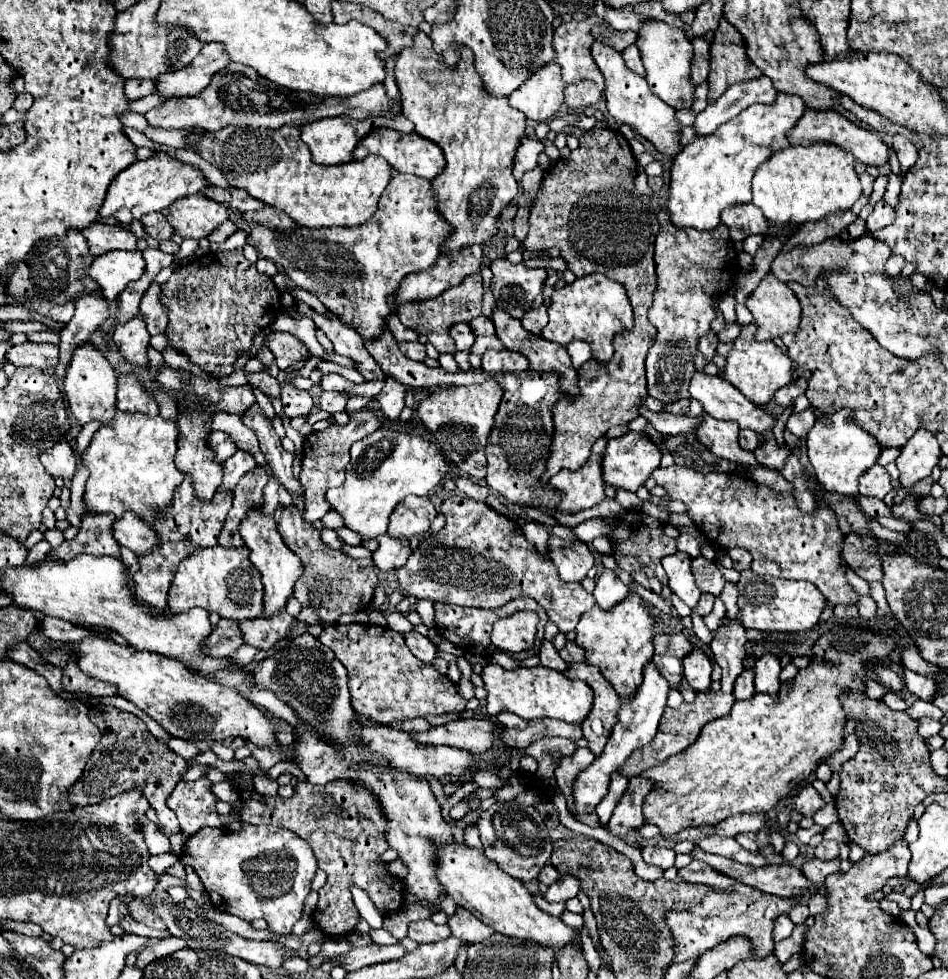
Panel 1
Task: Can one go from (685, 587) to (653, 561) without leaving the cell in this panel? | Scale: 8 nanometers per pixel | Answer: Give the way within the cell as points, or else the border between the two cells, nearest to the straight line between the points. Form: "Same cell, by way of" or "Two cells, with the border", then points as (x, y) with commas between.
Two cells, with the border (667, 585), (668, 581), (666, 581), (666, 574), (663, 570), (661, 560), (665, 556), (674, 554), (678, 551)

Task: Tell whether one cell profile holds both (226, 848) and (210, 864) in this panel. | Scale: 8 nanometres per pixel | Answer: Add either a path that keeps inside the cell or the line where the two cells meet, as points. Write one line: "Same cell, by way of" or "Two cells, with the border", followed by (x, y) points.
Same cell, by way of (218, 856)

